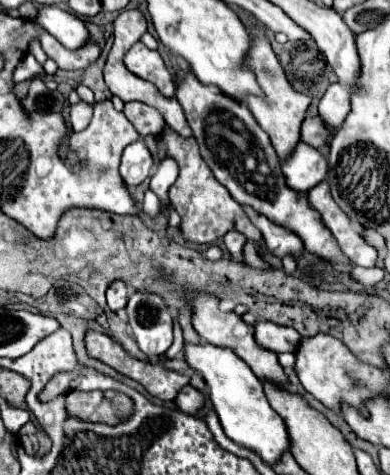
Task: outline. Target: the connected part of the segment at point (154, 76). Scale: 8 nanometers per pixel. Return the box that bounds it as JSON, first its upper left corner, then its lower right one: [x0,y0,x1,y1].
[123,41,175,99]

